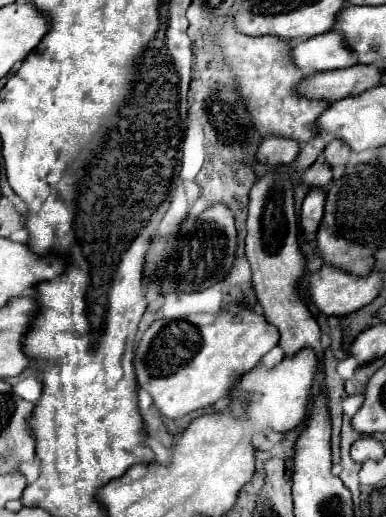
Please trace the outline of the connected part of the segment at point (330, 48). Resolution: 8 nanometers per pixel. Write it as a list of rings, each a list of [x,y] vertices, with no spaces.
[[[330,30],[296,44],[292,48],[292,60],[302,72],[312,74],[312,70],[324,72],[350,68],[356,64],[356,54],[352,54],[352,50],[340,42],[340,34],[336,34],[336,30]]]

